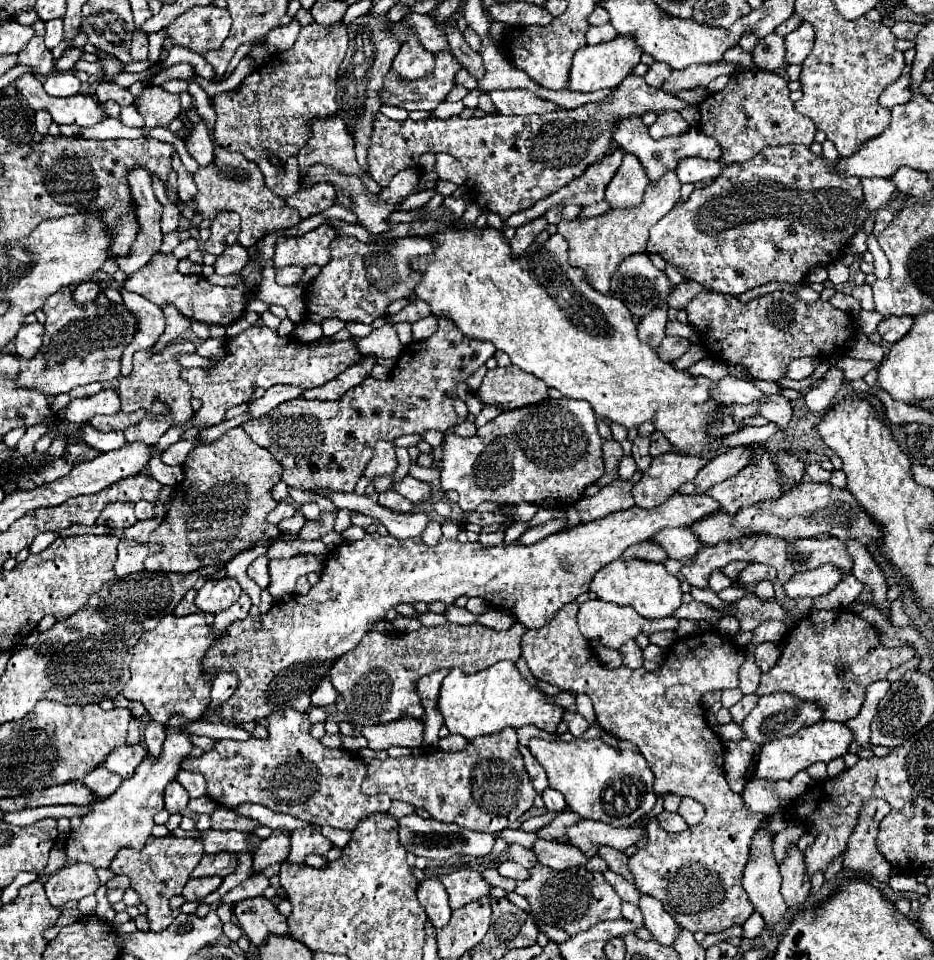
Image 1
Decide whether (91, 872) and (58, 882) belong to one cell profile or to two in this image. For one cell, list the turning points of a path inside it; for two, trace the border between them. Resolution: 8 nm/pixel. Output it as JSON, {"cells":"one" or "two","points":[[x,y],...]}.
{"cells":"one","points":[[74,879]]}

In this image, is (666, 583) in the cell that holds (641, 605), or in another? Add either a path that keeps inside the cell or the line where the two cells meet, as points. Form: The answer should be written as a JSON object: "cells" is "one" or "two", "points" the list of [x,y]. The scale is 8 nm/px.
{"cells":"one","points":[[638,602]]}

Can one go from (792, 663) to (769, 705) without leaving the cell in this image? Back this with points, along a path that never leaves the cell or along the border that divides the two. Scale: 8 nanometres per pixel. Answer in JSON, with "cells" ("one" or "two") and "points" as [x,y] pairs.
{"cells":"two","points":[[760,696],[788,691],[799,699],[818,703],[824,711],[823,720]]}

